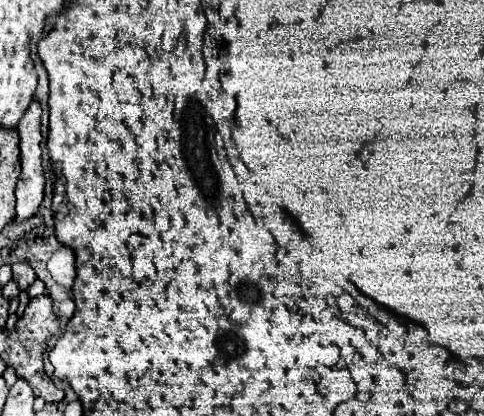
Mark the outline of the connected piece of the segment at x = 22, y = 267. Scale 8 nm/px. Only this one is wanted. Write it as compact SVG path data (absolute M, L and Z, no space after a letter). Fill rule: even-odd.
M28 262L12 264L12 272L14 272L14 280L18 282L20 290L26 290L36 280L36 272L32 270L32 266L28 266Z

